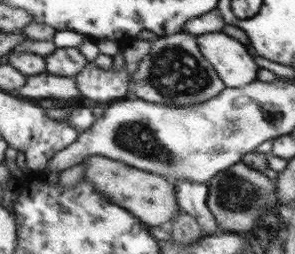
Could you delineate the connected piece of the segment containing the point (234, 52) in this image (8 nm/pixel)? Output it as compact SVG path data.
M216 31L197 35L196 40L201 53L227 88L244 87L258 79L260 65L238 38Z

